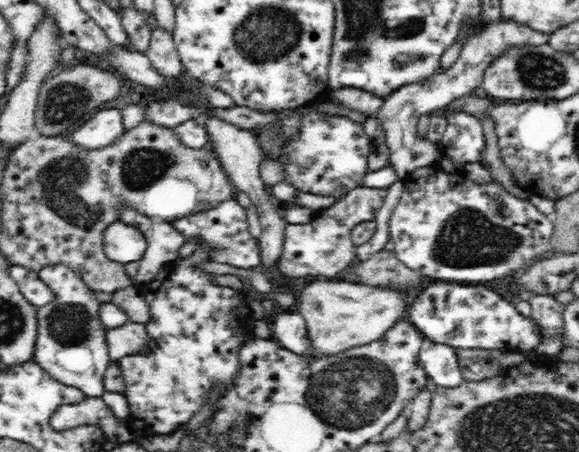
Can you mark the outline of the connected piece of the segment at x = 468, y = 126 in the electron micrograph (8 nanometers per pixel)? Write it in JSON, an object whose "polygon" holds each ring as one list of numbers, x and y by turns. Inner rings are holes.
{"polygon":[[454,112,446,115,447,127,439,144,442,154,450,156,456,164,476,163,484,148,482,122,467,112]]}

